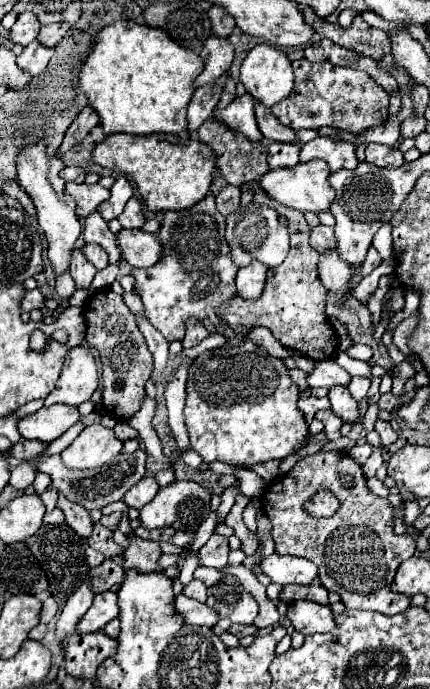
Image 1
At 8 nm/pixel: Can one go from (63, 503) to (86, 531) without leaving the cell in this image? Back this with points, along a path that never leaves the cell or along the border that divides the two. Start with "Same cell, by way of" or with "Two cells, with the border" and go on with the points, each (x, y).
Same cell, by way of (77, 524)

